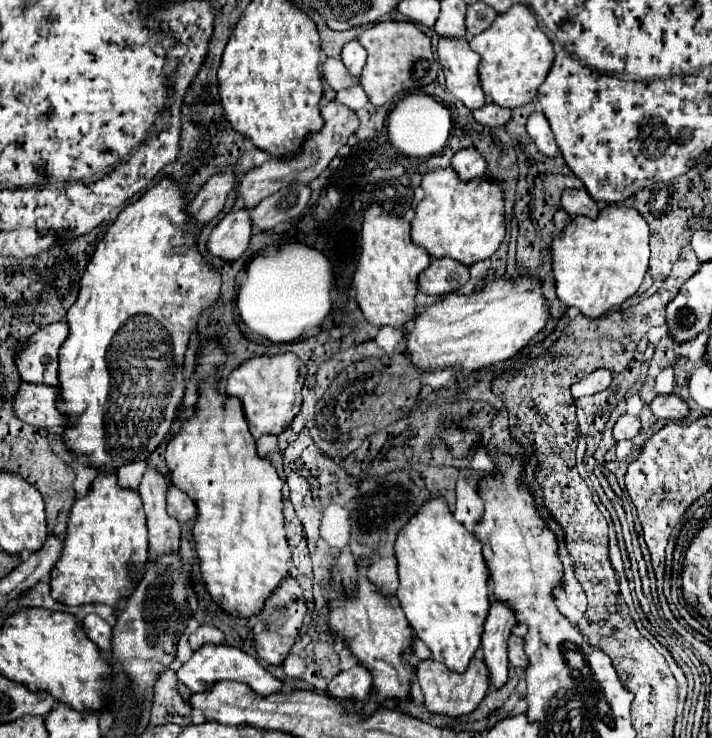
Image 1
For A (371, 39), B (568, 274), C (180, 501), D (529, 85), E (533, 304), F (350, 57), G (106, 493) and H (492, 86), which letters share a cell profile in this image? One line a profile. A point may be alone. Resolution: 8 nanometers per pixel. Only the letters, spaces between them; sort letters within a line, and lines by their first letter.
A
B
C
D H
E
F
G

